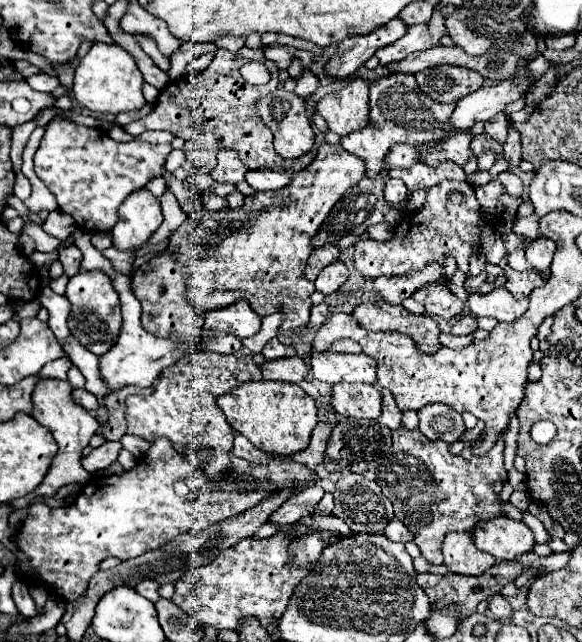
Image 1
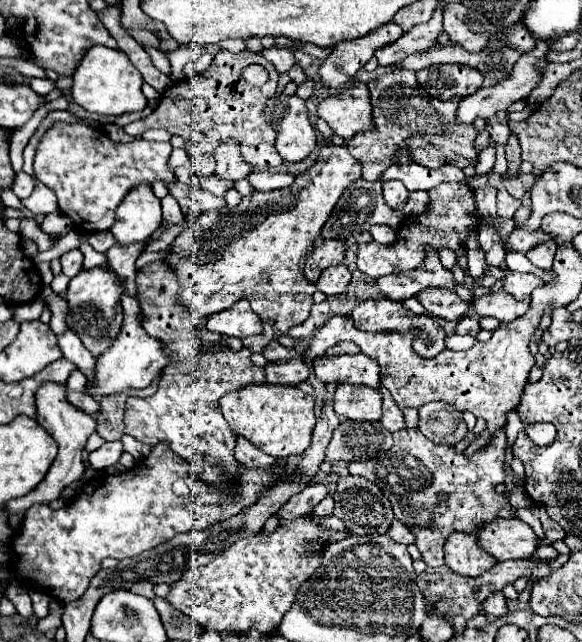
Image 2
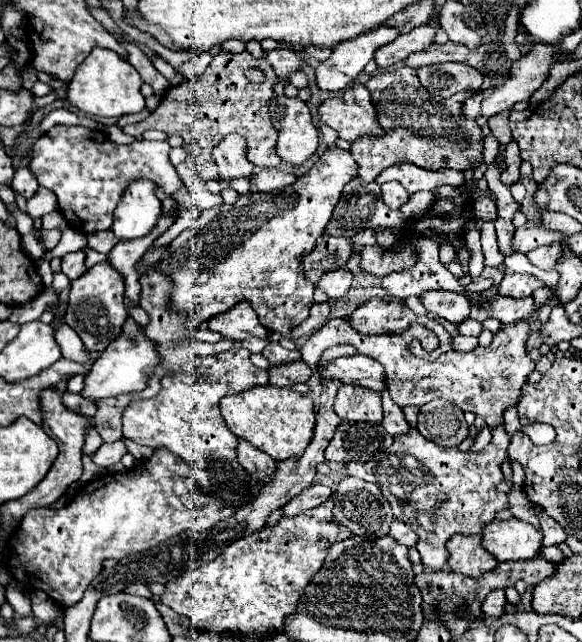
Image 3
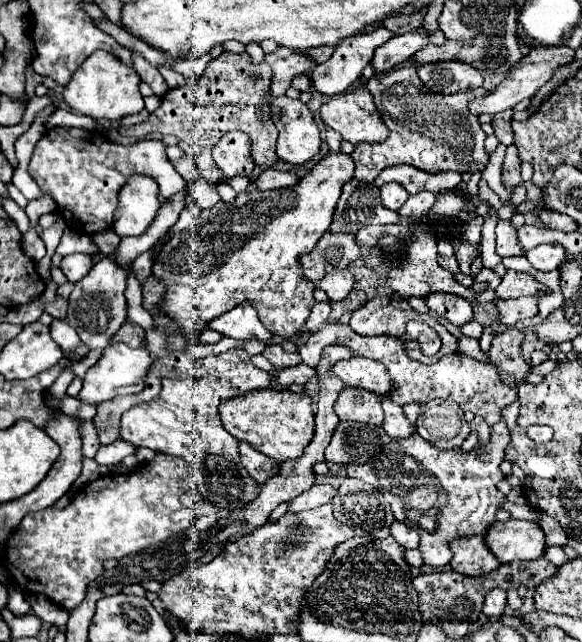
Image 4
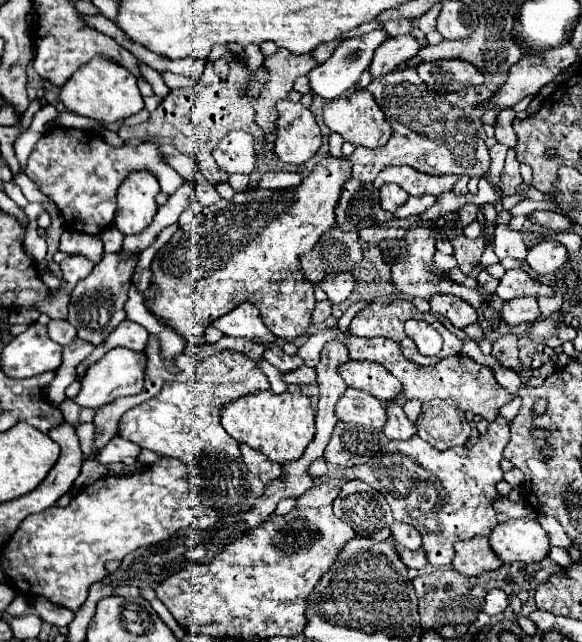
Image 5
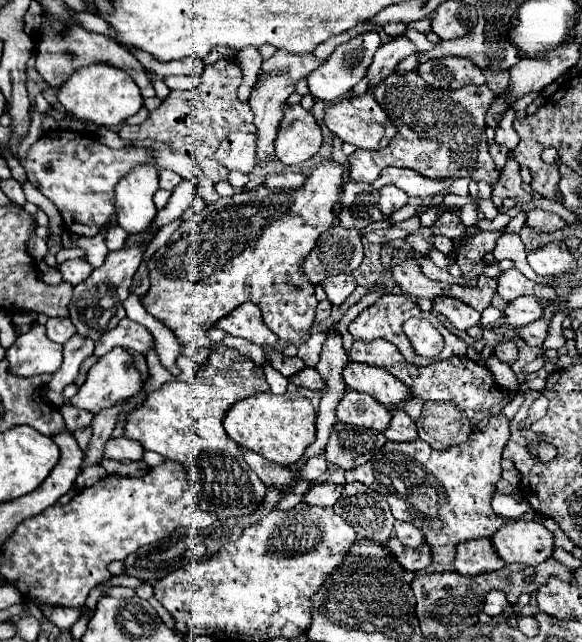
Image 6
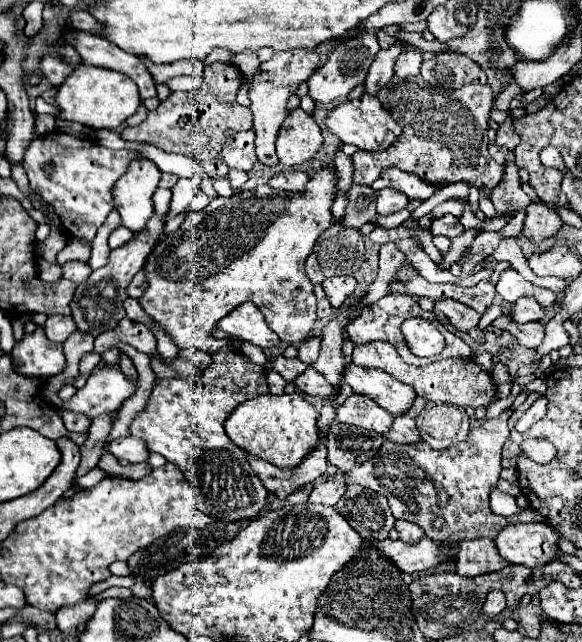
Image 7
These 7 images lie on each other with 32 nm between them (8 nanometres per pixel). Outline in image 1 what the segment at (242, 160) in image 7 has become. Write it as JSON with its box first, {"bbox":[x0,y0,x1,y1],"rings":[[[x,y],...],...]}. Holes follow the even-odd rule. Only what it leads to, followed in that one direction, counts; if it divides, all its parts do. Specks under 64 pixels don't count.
{"bbox":[210,150,248,184],"rings":[[[222,150],[218,154],[218,164],[210,172],[210,176],[216,182],[232,182],[232,184],[238,184],[240,180],[244,180],[246,170],[248,170],[248,166],[244,166],[240,162],[240,158],[238,158],[238,154],[234,150]]]}

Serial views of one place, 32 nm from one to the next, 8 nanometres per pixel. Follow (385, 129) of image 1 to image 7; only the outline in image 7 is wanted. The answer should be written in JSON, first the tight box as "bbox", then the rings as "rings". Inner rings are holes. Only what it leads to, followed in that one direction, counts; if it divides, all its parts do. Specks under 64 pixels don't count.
{"bbox":[352,76,504,190],"rings":[[[392,76],[390,86],[382,86],[376,94],[376,98],[380,100],[380,104],[390,112],[390,116],[402,126],[402,134],[396,138],[396,142],[380,152],[362,152],[356,150],[356,154],[352,156],[352,164],[354,164],[354,182],[356,184],[372,184],[380,170],[384,168],[400,168],[406,172],[414,172],[416,176],[432,182],[432,184],[450,184],[450,182],[458,182],[458,180],[466,180],[470,184],[476,186],[486,186],[488,190],[492,190],[504,176],[504,166],[500,166],[498,162],[492,160],[492,156],[488,154],[488,136],[486,131],[489,129],[488,114],[494,102],[494,94],[490,90],[490,86],[486,84],[468,84],[460,90],[438,90],[430,84],[426,84],[420,76],[408,76],[408,78],[398,78]]]}

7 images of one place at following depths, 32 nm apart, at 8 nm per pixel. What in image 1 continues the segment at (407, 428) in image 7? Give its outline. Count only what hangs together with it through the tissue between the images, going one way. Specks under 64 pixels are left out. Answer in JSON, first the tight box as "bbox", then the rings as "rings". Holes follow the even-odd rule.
{"bbox":[378,390,402,430],"rings":[[[382,390],[382,414],[380,414],[378,422],[388,426],[390,430],[398,430],[400,428],[400,418],[402,418],[402,412],[398,410],[398,406],[394,402],[394,396],[388,390]]]}

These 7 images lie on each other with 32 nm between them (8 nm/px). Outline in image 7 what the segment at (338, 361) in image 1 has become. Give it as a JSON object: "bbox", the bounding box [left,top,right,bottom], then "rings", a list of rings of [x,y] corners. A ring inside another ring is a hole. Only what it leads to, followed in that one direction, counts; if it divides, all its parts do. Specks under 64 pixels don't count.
{"bbox":[344,364,416,416],"rings":[[[350,364],[344,370],[344,380],[348,386],[352,386],[354,392],[370,396],[392,416],[406,412],[412,400],[416,398],[412,386],[402,384],[400,380],[392,378],[390,374],[378,368],[364,368],[364,366]]]}

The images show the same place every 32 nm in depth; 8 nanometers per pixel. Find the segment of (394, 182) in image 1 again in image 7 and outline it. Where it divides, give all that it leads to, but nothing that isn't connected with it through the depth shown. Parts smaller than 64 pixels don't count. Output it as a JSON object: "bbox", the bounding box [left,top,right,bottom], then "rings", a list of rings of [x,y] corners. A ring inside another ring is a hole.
{"bbox":[376,188,408,216],"rings":[[[382,188],[376,194],[376,210],[384,216],[394,214],[406,206],[408,206],[408,196],[396,188]]]}

